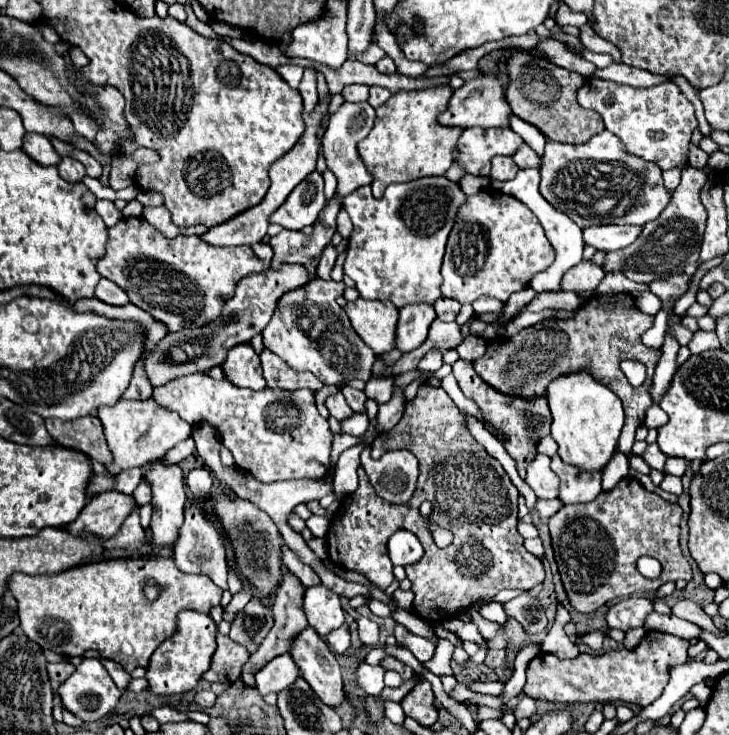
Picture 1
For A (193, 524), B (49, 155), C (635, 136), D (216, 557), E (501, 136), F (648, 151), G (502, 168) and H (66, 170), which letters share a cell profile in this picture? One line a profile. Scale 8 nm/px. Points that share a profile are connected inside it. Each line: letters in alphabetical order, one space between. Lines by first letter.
A D
B
C F
E
G
H

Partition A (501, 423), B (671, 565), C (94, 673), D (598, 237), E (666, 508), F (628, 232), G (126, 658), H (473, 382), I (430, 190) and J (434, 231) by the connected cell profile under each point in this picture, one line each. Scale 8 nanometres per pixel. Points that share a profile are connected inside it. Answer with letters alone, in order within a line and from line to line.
A H
B E
C
D F
G
I J

